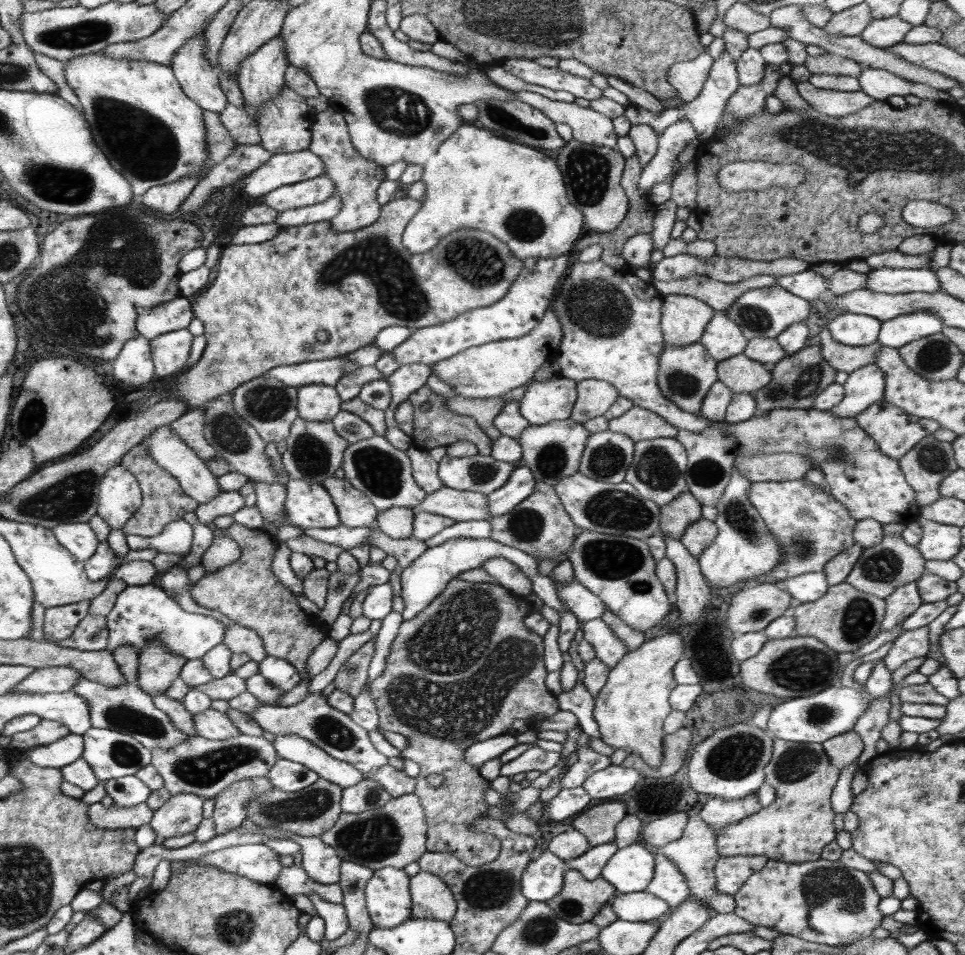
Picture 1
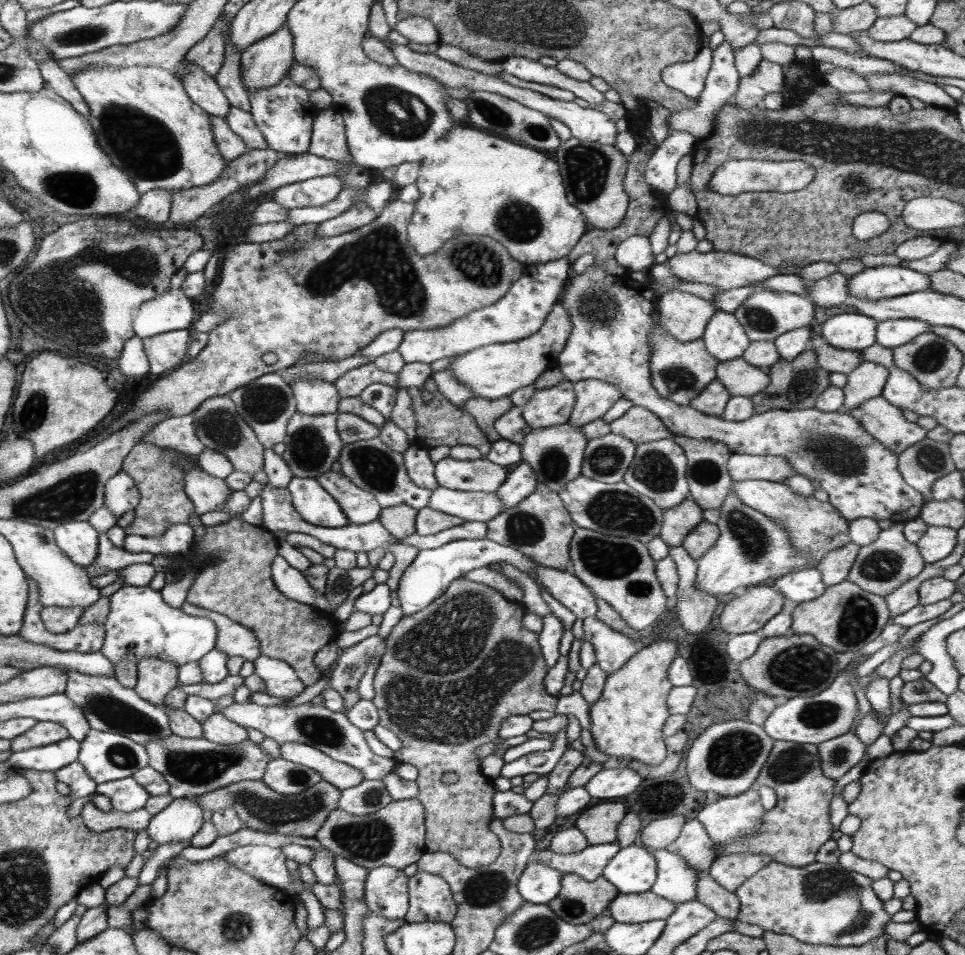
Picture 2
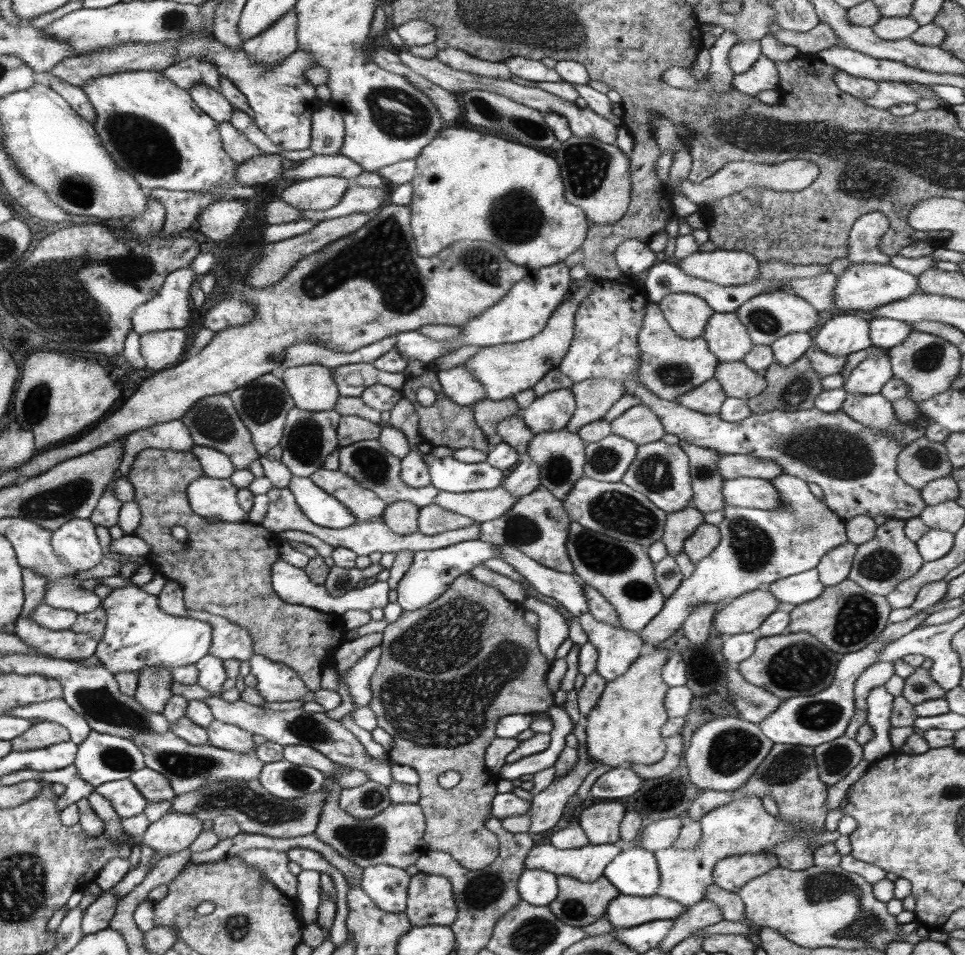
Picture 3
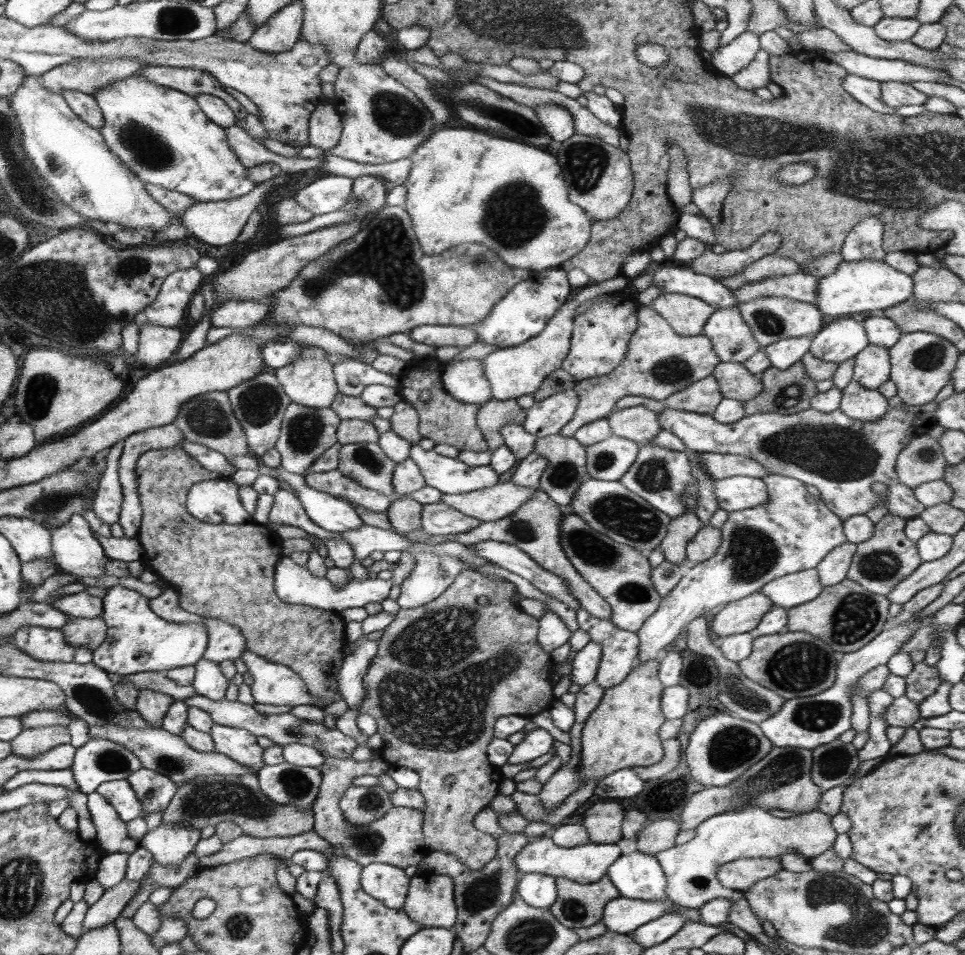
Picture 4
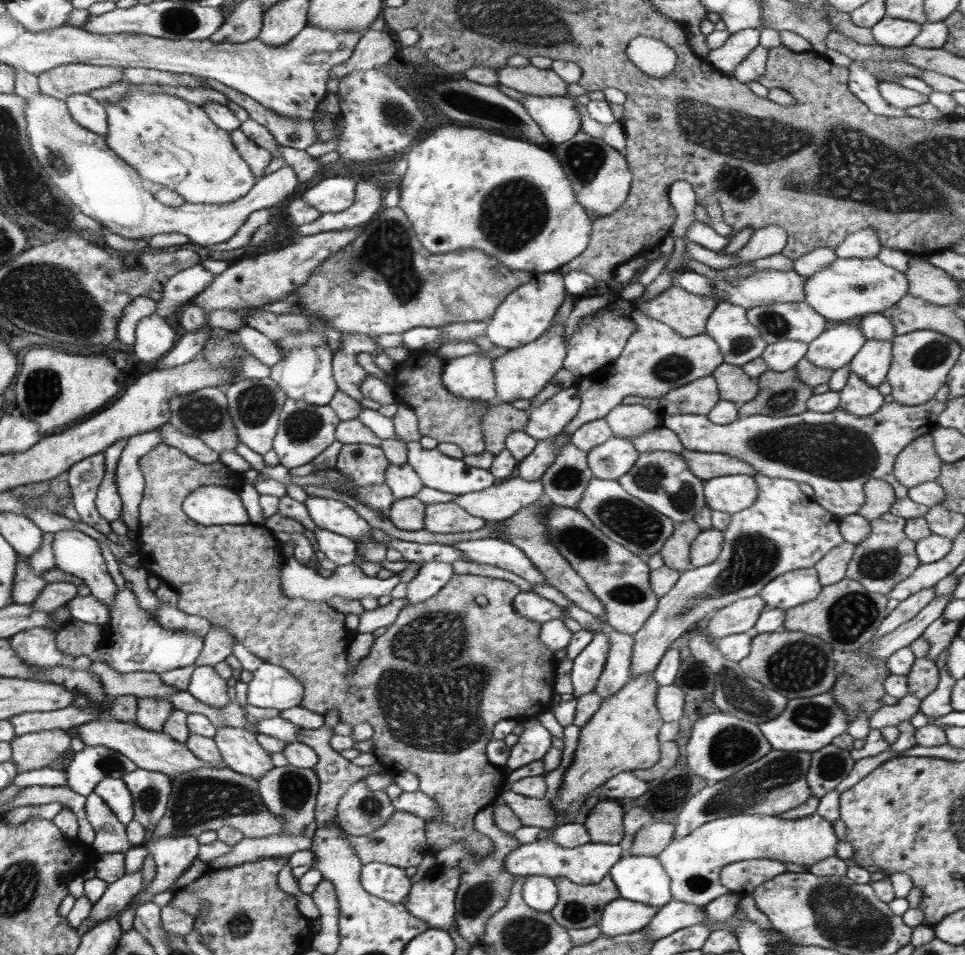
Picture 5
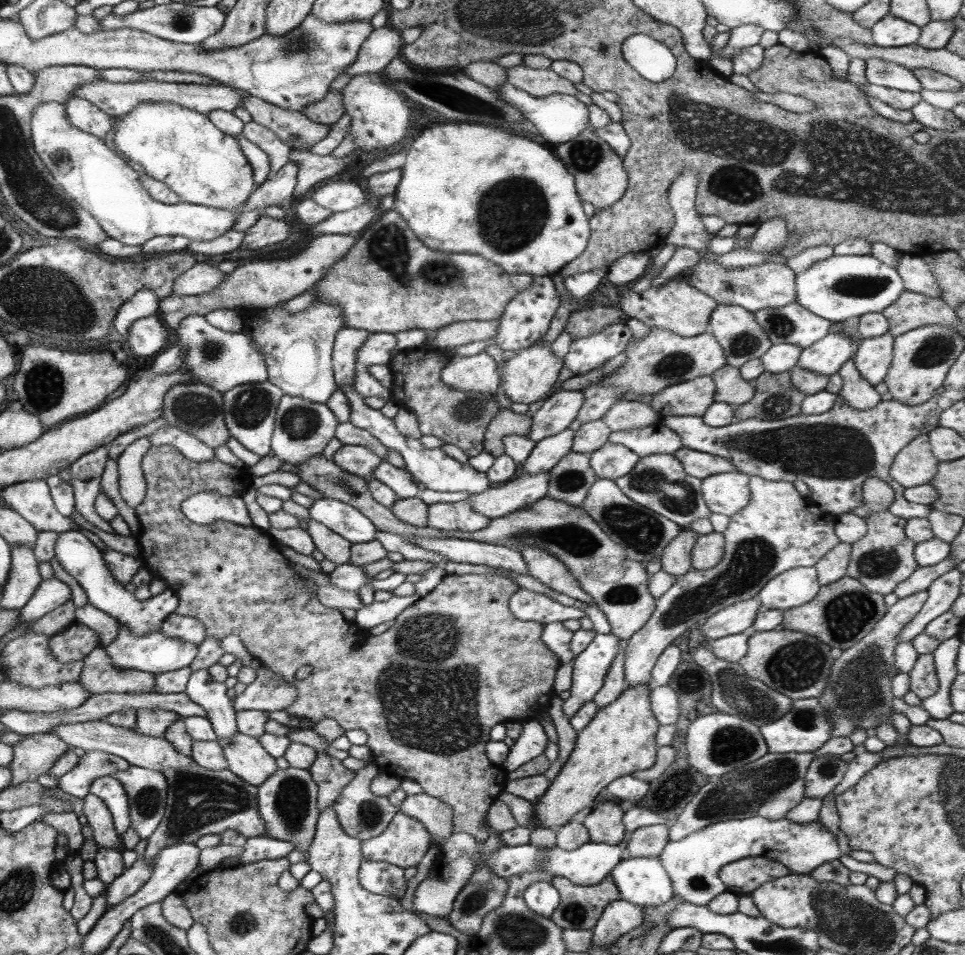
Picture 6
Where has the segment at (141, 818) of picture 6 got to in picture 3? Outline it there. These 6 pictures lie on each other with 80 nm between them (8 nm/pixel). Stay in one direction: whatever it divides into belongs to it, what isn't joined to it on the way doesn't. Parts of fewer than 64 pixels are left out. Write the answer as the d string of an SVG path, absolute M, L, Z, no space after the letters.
M143 767L130 774L129 780L142 793L147 802L172 800L175 797L170 782L160 772Z

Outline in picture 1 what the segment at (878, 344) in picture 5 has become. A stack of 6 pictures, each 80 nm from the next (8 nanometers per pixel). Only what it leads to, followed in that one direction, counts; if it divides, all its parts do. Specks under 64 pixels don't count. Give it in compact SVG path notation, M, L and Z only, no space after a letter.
M867 364L849 373L843 387L844 398L840 404L828 412L836 418L857 420L858 416L870 407L870 404L884 400L884 373L875 364Z

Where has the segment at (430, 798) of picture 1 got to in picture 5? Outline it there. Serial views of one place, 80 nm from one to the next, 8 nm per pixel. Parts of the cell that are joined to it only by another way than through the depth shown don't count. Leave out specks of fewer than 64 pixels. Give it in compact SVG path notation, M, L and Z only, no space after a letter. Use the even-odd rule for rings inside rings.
M158 443L150 452L147 452L136 464L136 468L142 471L145 478L145 489L143 497L139 504L139 535L136 537L136 543L139 545L140 566L145 568L149 574L154 574L160 577L164 583L178 593L179 599L177 607L186 614L201 616L205 618L212 626L219 626L226 632L233 634L236 641L241 642L252 654L255 654L260 660L277 664L285 668L292 676L295 676L303 686L303 699L299 706L312 710L320 716L324 716L329 710L338 710L339 722L347 722L352 726L367 722L374 729L374 734L371 736L373 742L372 757L380 765L384 764L384 769L389 774L402 772L410 772L416 774L420 779L419 791L426 794L428 798L432 798L436 802L439 809L439 815L436 819L426 822L424 826L426 842L429 845L430 851L434 852L456 842L464 842L467 851L477 860L488 856L494 848L492 840L485 835L480 834L474 828L474 817L488 805L494 805L497 797L502 792L502 787L506 782L506 775L501 768L490 764L486 754L484 754L484 746L492 736L494 730L494 722L504 720L505 718L520 718L536 717L542 712L546 712L551 708L551 700L555 679L557 678L555 654L542 641L543 629L542 624L528 620L524 616L520 616L513 607L514 597L521 591L519 586L516 586L509 580L501 578L492 578L489 576L478 576L473 574L454 574L452 578L441 588L441 591L432 598L425 601L406 605L400 611L398 618L388 627L386 632L374 639L374 644L370 652L362 657L362 660L357 662L353 671L349 673L351 668L347 662L347 647L348 641L354 637L354 634L345 631L343 619L344 615L336 609L330 607L328 603L317 603L313 600L306 599L291 599L287 597L281 589L281 568L285 556L282 551L282 544L278 537L271 530L268 530L264 524L255 525L248 524L221 524L204 526L198 522L194 522L186 516L183 511L182 503L184 499L203 484L215 484L216 486L225 486L226 488L234 488L237 490L242 482L241 476L236 471L228 468L222 461L216 461L212 464L202 464L197 460L192 460L178 448L168 446L168 444ZM476 596L486 596L488 604L481 606L476 603Z

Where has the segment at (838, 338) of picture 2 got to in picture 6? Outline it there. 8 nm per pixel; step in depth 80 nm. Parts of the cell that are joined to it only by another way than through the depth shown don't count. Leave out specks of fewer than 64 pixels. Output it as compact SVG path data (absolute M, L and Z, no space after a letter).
M828 332L818 342L803 349L797 365L816 374L832 376L860 348L861 339L850 339L844 333Z

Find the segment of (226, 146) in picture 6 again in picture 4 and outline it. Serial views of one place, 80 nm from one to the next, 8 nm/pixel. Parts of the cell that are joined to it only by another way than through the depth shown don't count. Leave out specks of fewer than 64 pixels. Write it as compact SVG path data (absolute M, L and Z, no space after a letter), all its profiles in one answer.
M130 76L126 77L120 81L114 81L110 85L103 86L99 88L94 94L92 94L102 111L104 117L103 127L100 128L100 132L104 137L104 142L107 144L107 147L116 155L127 168L130 169L134 174L144 183L158 185L159 187L167 188L168 190L175 190L176 192L181 192L194 200L197 200L198 203L203 202L218 202L219 200L230 200L238 198L248 194L255 187L255 182L249 177L247 168L236 158L236 155L230 150L230 147L227 143L225 130L214 124L214 121L210 120L202 109L199 107L199 104L196 102L196 99L185 92L180 92L174 90L173 88L168 88L162 85L158 85L152 82L149 82L144 77Z

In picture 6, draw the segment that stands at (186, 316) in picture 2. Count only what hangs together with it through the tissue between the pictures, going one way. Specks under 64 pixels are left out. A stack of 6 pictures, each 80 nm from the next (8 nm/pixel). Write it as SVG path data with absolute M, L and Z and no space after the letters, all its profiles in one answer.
M197 262L194 267L182 273L172 287L172 296L206 295L218 288L226 274L220 272L216 265Z

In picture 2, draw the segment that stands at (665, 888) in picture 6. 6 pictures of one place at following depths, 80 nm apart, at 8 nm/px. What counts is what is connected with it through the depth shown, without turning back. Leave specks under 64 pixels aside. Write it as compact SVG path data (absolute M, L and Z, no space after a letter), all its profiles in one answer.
M639 843L621 848L601 874L619 893L649 892L657 877L657 860L649 848Z

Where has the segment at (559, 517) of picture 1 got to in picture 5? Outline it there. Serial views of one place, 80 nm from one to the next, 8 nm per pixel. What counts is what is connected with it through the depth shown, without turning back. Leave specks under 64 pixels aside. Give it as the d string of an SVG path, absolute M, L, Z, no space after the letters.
M314 485L301 487L304 489L304 492L307 492L307 494L312 494L318 498L332 498L346 503L352 507L354 511L358 512L358 514L360 514L360 516L362 516L372 528L380 528L380 530L383 530L386 534L400 540L417 542L420 544L452 544L455 542L490 537L506 540L510 544L514 544L514 546L531 560L531 563L539 570L539 573L542 574L543 578L547 580L547 584L553 586L556 590L559 590L566 598L568 598L568 600L573 601L574 605L579 606L586 612L590 612L590 614L593 614L594 616L605 614L605 608L603 607L602 602L600 602L598 597L594 596L594 593L587 587L586 581L571 567L571 564L558 553L558 549L554 547L554 544L549 541L549 535L547 534L547 526L545 525L545 520L543 520L543 514L547 511L547 506L550 505L550 503L545 494L542 496L541 500L533 502L530 506L523 508L520 512L517 512L514 516L507 518L506 520L494 521L494 523L489 523L487 526L483 526L472 532L449 532L438 534L438 532L430 532L429 530L426 530L426 528L422 528L422 530L400 530L400 528L396 528L388 518L383 518L382 513L366 506L366 504L362 504L362 502L358 502L358 500L352 498L352 496L345 492L334 490L334 488Z

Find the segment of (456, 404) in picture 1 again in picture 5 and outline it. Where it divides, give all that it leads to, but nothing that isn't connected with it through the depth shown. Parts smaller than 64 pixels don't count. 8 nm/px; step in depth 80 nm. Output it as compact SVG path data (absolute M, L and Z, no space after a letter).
M500 402L488 407L481 422L485 451L493 455L502 452L506 437L515 430L523 431L527 422L528 412L517 410L510 403Z

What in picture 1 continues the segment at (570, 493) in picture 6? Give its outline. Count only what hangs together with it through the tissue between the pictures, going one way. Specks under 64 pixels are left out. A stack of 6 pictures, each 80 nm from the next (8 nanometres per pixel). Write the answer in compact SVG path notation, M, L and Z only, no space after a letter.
M570 418L552 421L544 425L528 425L520 435L518 442L523 450L521 458L540 482L556 486L560 480L579 471L581 456L586 446L589 432L583 423Z

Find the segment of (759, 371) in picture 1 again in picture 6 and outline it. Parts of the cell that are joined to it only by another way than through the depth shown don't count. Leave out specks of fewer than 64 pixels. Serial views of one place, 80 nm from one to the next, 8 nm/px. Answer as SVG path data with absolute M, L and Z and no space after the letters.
M728 364L711 374L715 382L715 402L738 406L751 401L755 388L742 378L740 369Z

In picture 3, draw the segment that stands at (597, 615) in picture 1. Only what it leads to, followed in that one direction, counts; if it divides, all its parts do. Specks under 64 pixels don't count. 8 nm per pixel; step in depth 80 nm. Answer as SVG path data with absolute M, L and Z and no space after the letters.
M508 544L495 546L498 546L500 557L517 570L539 596L557 600L574 617L588 613L588 600L582 588L583 583L576 575L546 568Z

